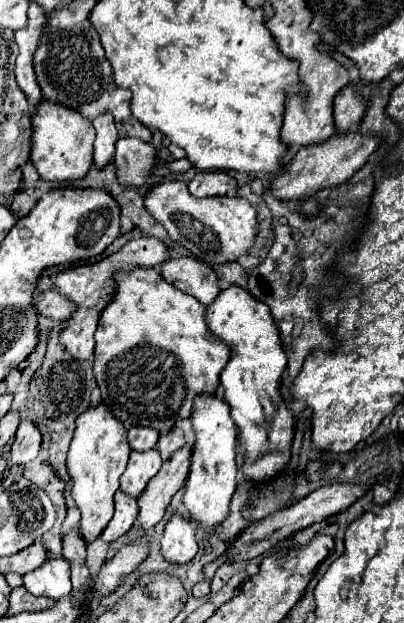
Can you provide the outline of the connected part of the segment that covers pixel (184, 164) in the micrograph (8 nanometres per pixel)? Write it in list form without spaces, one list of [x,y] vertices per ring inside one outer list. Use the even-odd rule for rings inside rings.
[[[186,157],[172,162],[162,162],[159,158],[157,158],[156,165],[160,164],[168,167],[173,172],[186,172],[193,167],[191,162]]]

